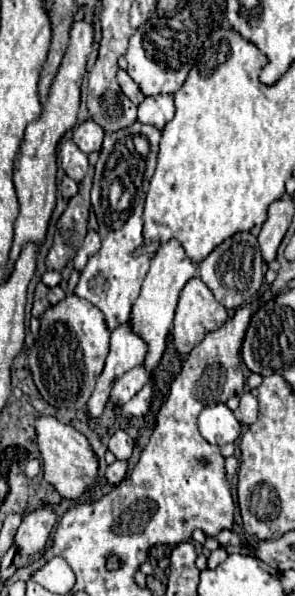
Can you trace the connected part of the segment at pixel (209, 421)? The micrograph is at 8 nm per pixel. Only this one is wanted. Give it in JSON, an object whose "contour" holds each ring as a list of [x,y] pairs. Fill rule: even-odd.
{"contour":[[[217,403],[199,413],[199,431],[209,443],[223,447],[239,437],[241,425],[225,403]]]}

